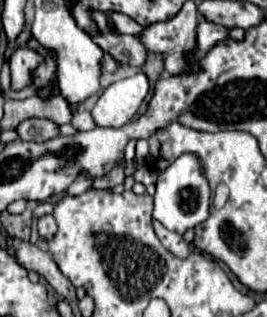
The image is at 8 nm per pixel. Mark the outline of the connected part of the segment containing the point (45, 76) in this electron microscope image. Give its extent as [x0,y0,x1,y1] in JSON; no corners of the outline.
[27,40,57,88]

